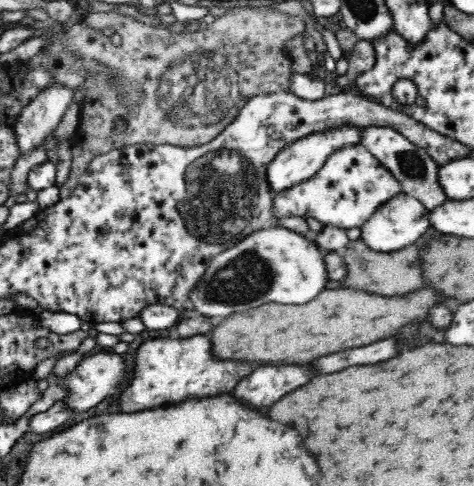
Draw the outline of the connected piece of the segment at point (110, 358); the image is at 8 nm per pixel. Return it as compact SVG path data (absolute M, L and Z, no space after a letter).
M101 352L84 357L63 380L72 392L66 407L74 412L90 410L114 394L126 378L126 364L118 353Z

